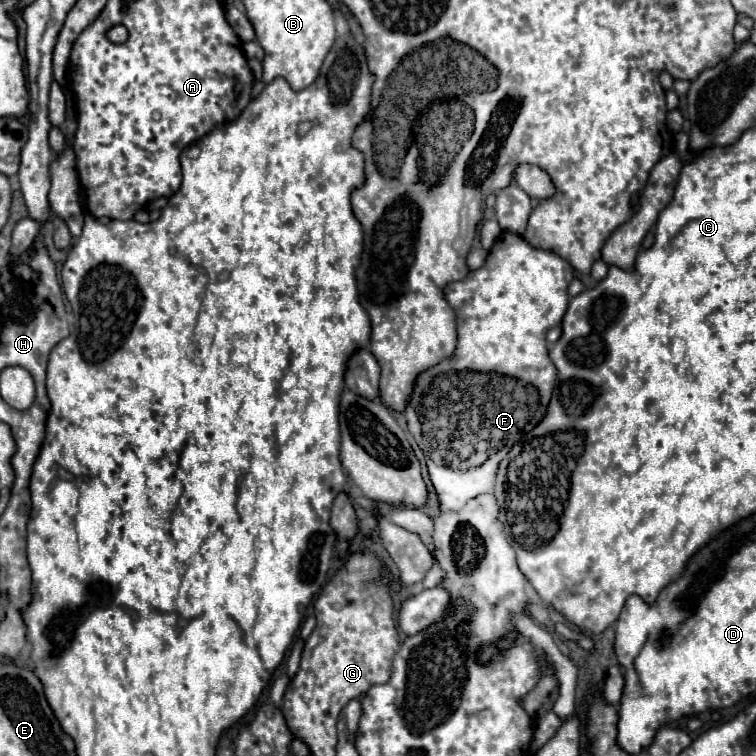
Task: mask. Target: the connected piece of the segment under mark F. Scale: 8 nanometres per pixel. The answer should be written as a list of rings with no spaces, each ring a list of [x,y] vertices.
[[[503,232],[503,236],[495,242],[495,246],[489,252],[487,264],[479,270],[469,272],[469,276],[463,282],[451,282],[445,288],[445,298],[447,302],[455,308],[457,312],[457,334],[459,334],[459,342],[457,342],[457,350],[453,356],[449,356],[445,362],[429,368],[427,372],[423,372],[417,382],[415,382],[415,390],[411,396],[411,402],[405,408],[405,418],[409,424],[409,432],[413,434],[413,438],[417,440],[419,448],[425,454],[427,460],[427,468],[429,468],[429,476],[431,482],[439,494],[439,502],[441,502],[441,512],[447,510],[459,510],[463,508],[463,504],[483,492],[491,492],[493,484],[495,484],[495,476],[497,476],[497,466],[499,462],[509,454],[509,450],[527,434],[531,432],[531,428],[535,428],[535,424],[539,424],[539,420],[543,420],[543,416],[547,414],[547,406],[551,400],[551,392],[555,388],[555,376],[557,376],[557,368],[553,366],[551,358],[549,358],[549,348],[547,348],[547,332],[549,328],[561,324],[565,312],[567,312],[567,304],[569,304],[569,294],[567,288],[573,280],[573,268],[569,262],[565,262],[563,258],[559,258],[557,254],[549,252],[549,250],[539,250],[533,248],[525,238],[515,236],[511,232]]]

